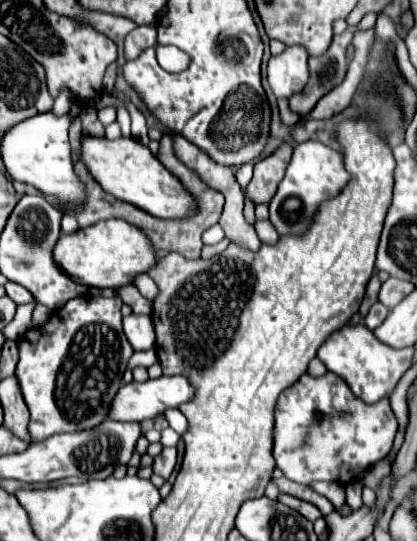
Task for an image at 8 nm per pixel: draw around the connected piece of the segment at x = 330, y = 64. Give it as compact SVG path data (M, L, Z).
M351 30L333 36L327 54L309 58L309 82L299 94L293 94L289 98L291 110L307 116L327 92L343 82L347 74L347 46L351 42L351 36Z

